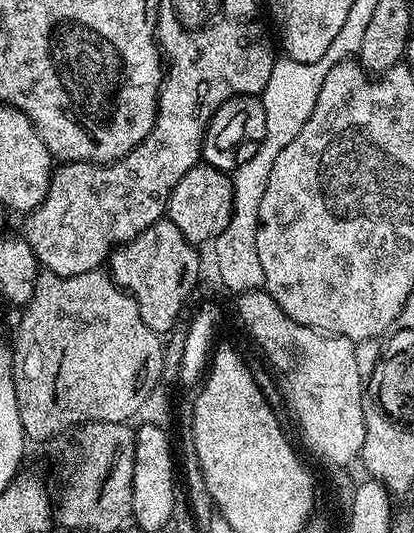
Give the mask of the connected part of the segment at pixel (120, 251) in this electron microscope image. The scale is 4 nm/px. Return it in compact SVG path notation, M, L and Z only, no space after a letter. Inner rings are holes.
M163 217L155 221L148 229L144 229L144 233L140 233L126 243L119 243L110 252L109 274L113 275L115 282L125 288L136 301L140 309L140 317L144 317L144 325L148 325L148 329L163 333L179 322L178 314L181 313L186 298L193 293L194 286L198 283L198 255L194 251L197 251L195 244L186 240L184 233L180 233L180 229L172 225L170 218Z

